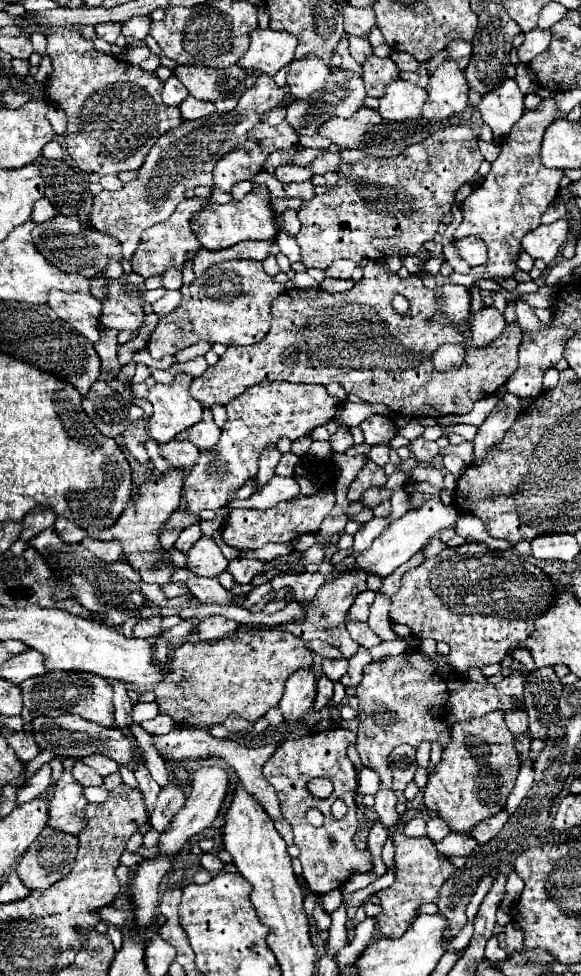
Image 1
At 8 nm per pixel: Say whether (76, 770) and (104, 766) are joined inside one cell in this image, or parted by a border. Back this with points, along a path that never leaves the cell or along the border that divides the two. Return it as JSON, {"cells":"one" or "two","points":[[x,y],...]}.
{"cells":"two","points":[[83,760],[83,763],[85,763],[86,766],[92,767],[96,771],[96,774],[99,774],[101,777],[104,778]]}

